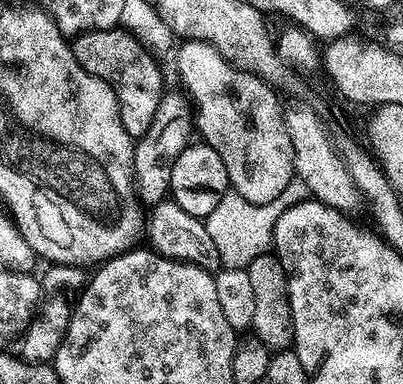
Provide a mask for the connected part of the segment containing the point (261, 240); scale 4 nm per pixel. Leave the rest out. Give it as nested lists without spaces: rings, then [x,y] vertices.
[[[292,182],[282,194],[273,198],[273,202],[268,204],[249,202],[238,196],[234,190],[225,193],[221,202],[217,202],[213,214],[205,217],[209,235],[213,238],[214,245],[217,246],[222,267],[243,270],[253,262],[253,258],[271,252],[275,243],[277,220],[285,214],[287,208],[300,204],[303,200],[308,199],[308,196],[307,187],[302,182]]]

